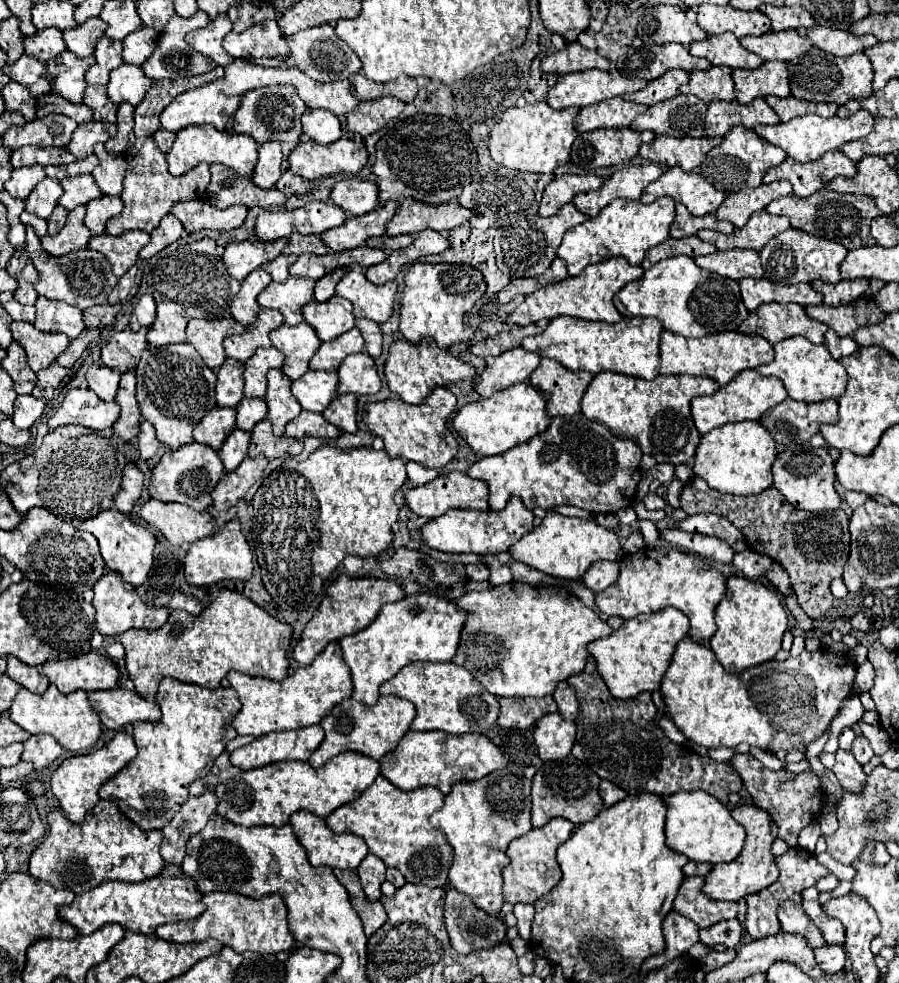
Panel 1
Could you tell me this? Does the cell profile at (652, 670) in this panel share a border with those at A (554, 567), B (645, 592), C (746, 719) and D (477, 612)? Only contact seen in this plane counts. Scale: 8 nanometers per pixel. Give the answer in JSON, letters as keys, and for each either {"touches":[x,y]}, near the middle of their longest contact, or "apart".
{"A":"apart","B":{"touches":[664,609]},"C":{"touches":[670,661]},"D":{"touches":[595,640]}}

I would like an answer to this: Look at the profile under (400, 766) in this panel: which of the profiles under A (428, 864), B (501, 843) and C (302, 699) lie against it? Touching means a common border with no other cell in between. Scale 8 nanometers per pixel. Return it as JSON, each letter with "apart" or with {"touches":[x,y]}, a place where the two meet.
{"A":{"touches":[411,790]},"B":{"touches":[474,780]},"C":"apart"}

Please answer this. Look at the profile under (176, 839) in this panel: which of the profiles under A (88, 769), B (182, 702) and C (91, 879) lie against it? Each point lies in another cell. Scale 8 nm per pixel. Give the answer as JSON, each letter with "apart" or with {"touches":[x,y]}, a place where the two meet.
{"A":"apart","B":{"touches":[175,812]},"C":{"touches":[159,848]}}

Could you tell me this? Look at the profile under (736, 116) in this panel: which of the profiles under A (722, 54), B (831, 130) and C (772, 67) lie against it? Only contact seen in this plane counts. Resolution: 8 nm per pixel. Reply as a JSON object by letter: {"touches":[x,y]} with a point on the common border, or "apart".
{"A":"apart","B":{"touches":[766,124]},"C":{"touches":[750,101]}}

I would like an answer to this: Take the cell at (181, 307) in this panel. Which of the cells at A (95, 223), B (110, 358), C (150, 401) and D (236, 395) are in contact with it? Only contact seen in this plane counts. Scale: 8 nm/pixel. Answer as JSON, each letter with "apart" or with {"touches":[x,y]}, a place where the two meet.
{"A":"apart","B":{"touches":[146,337]},"C":{"touches":[167,344]},"D":"apart"}

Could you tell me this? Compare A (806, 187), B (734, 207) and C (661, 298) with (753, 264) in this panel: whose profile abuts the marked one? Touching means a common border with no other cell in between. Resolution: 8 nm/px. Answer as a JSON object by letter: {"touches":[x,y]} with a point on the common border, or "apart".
{"A":"apart","B":"apart","C":{"touches":[714,272]}}

